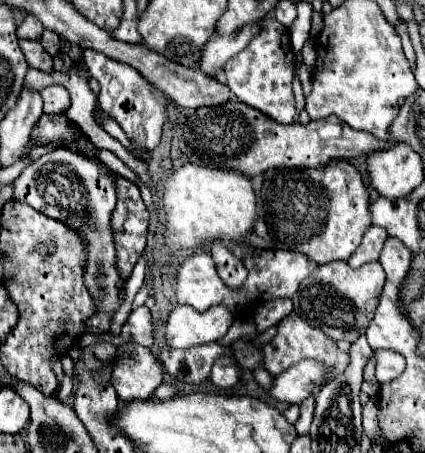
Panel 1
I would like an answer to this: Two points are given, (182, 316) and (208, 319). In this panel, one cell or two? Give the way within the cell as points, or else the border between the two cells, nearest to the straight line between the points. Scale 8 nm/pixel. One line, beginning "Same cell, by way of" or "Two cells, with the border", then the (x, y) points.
Same cell, by way of (195, 321)

